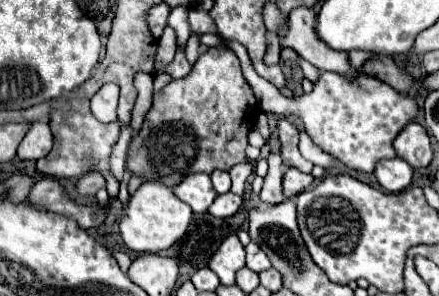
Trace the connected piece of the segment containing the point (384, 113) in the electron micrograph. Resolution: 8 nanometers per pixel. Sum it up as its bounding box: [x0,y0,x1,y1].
[225,41,419,173]

